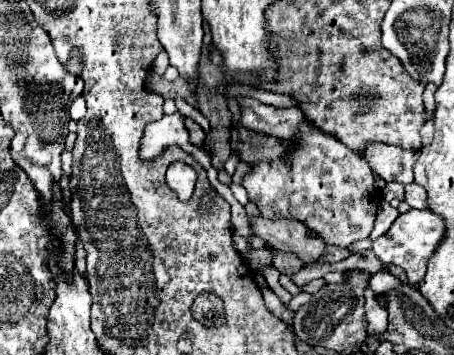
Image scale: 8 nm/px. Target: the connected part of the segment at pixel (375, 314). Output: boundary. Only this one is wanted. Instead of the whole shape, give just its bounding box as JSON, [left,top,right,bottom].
[365,289,388,336]

